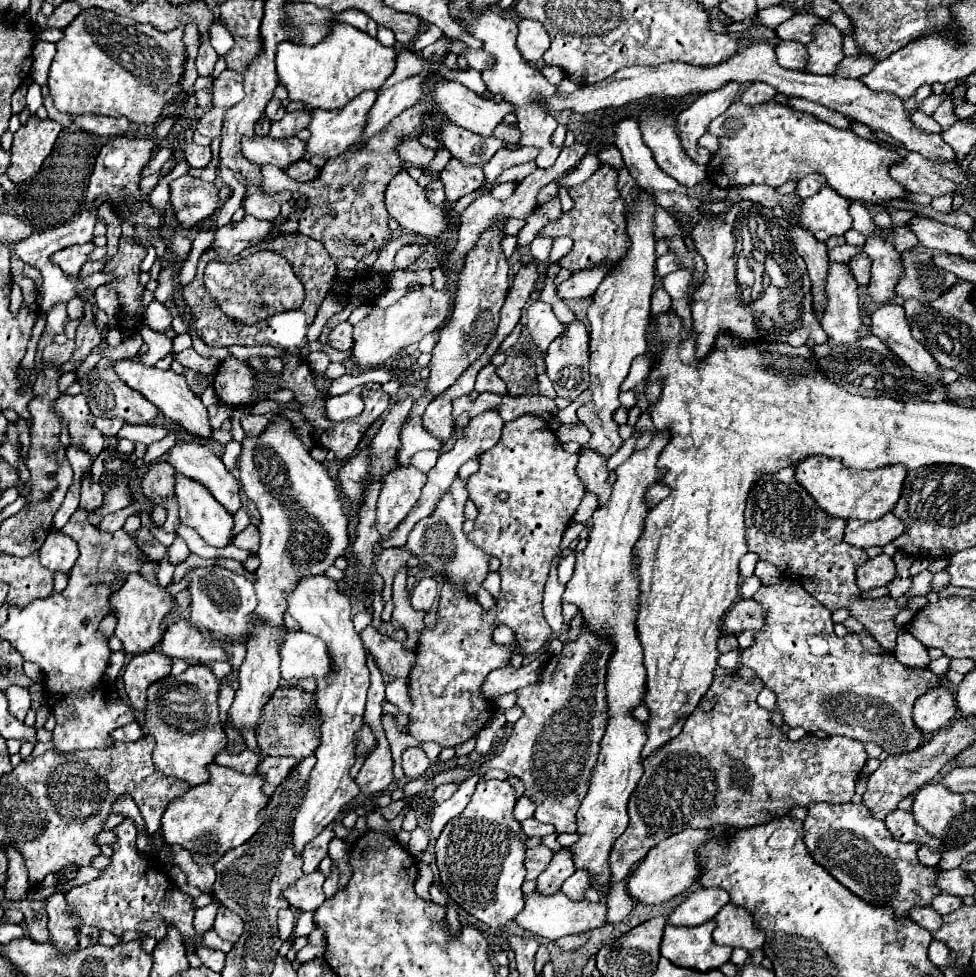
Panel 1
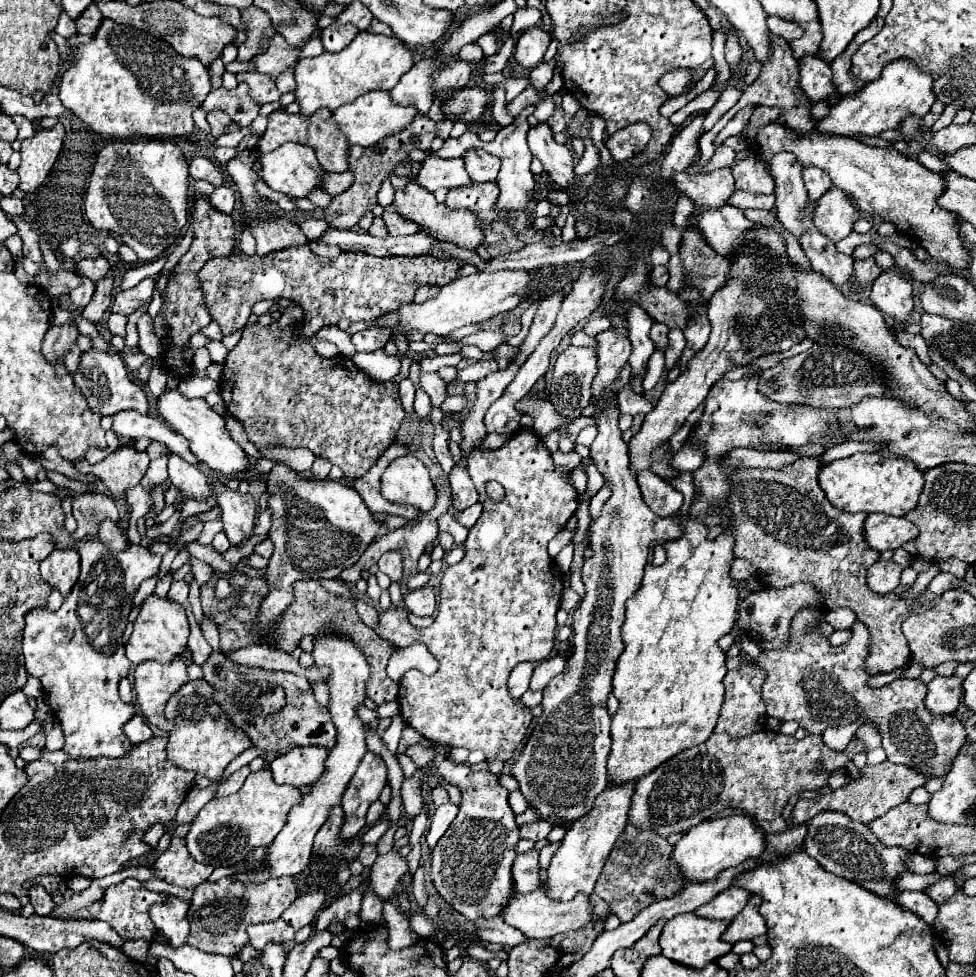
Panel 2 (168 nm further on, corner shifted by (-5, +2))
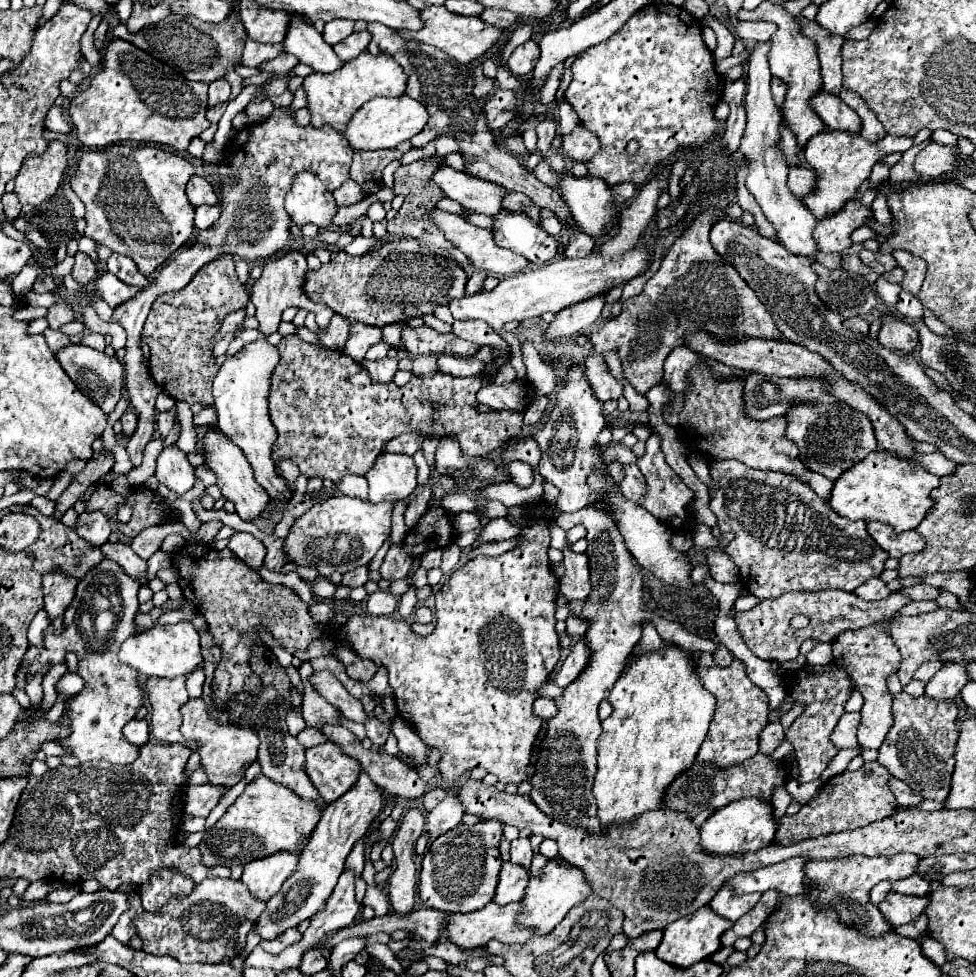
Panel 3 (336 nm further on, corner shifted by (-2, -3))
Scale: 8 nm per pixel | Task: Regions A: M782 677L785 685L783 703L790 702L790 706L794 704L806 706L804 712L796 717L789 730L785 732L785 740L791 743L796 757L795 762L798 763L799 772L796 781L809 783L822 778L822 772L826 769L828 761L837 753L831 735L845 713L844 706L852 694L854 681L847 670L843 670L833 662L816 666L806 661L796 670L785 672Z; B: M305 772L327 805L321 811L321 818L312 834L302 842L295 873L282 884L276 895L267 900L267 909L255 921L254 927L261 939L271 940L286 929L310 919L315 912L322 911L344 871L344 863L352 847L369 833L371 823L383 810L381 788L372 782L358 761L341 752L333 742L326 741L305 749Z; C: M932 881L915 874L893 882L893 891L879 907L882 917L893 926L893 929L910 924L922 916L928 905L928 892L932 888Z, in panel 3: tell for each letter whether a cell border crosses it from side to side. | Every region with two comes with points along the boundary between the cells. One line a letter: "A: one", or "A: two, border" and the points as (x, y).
A: one
B: two, border (362, 771), (350, 787), (327, 805)
C: two, border (893, 891), (911, 895), (928, 897)

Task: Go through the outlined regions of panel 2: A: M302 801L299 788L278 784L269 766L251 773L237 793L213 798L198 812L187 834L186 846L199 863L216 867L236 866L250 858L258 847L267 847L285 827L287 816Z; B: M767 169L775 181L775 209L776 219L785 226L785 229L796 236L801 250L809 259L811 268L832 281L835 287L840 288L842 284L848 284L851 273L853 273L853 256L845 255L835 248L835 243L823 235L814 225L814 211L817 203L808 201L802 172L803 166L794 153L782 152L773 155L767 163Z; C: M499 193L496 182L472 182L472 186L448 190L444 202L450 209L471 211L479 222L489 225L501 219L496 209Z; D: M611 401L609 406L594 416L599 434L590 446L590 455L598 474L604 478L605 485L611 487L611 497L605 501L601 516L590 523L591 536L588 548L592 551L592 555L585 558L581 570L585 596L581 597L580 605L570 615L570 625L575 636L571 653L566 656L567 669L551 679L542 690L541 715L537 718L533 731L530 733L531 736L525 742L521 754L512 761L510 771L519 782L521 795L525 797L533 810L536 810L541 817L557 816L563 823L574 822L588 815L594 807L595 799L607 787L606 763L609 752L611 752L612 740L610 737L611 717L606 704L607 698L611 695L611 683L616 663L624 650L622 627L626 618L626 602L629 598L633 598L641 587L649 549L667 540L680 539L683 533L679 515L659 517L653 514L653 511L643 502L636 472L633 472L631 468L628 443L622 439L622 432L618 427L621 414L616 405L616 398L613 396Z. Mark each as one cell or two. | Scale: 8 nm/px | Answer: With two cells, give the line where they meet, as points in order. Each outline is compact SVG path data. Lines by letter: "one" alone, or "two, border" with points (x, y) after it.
A: one
B: two, border (808, 201), (802, 208), (799, 218), (803, 231), (798, 240)
C: one
D: one

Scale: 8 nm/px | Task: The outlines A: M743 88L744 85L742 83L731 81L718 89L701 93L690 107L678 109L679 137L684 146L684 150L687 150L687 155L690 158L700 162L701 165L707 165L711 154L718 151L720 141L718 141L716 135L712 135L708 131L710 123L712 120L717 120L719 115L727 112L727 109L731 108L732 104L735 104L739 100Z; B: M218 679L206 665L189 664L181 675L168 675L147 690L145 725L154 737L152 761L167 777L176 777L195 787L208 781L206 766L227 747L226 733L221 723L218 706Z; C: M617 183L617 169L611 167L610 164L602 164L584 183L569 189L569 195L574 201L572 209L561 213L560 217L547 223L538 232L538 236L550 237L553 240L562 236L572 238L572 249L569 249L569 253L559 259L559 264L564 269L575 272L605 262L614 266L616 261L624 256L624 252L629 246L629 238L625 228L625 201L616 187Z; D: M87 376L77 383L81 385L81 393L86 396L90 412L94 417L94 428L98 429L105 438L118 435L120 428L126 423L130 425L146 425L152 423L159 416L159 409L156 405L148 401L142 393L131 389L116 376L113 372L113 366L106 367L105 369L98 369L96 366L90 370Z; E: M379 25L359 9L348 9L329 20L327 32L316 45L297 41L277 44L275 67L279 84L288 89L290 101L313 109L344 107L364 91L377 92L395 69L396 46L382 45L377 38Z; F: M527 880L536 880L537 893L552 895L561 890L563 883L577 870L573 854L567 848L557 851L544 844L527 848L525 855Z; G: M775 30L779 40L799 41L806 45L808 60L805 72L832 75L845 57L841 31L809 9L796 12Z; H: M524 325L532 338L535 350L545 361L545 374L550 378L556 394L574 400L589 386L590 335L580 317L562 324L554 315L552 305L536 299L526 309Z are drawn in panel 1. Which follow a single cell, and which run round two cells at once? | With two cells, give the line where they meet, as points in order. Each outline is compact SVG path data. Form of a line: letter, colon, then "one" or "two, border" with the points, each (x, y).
A: two, border (707, 130), (697, 140), (697, 143), (701, 147), (706, 148), (710, 154)
B: one
C: one
D: two, border (97, 418), (121, 419), (125, 423)
E: two, border (334, 19), (348, 22), (356, 29), (376, 38)
F: two, border (556, 851), (551, 857), (550, 863), (536, 879)
G: two, border (826, 21), (814, 31), (814, 36), (806, 45)
H: two, border (565, 325), (564, 330), (545, 350), (544, 358)

